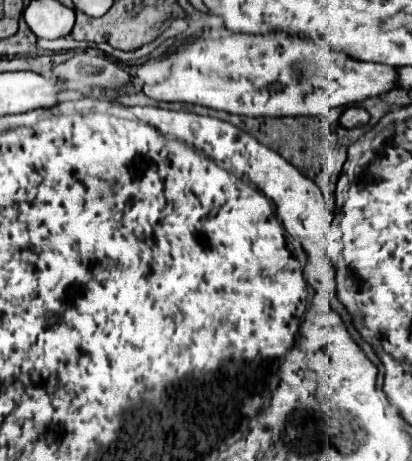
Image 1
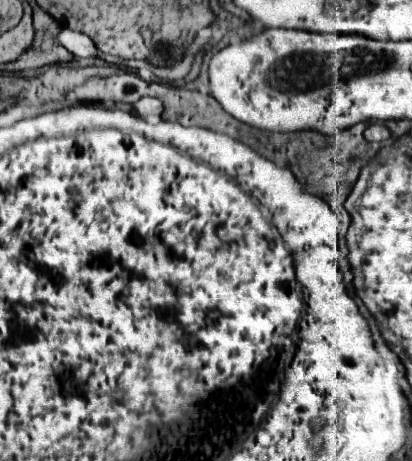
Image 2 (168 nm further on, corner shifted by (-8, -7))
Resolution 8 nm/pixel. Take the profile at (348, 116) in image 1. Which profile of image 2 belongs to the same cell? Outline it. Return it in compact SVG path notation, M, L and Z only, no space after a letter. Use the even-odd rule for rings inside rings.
M370 124L366 130L364 130L364 138L368 142L382 142L386 138L390 138L390 130L384 126L384 124Z

